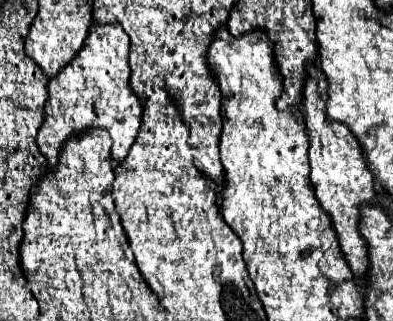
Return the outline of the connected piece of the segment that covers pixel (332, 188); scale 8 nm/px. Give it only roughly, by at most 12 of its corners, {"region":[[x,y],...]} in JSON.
{"region":[[306,64],[310,182],[356,278],[360,204],[374,178],[350,128],[326,116],[328,80]]}

